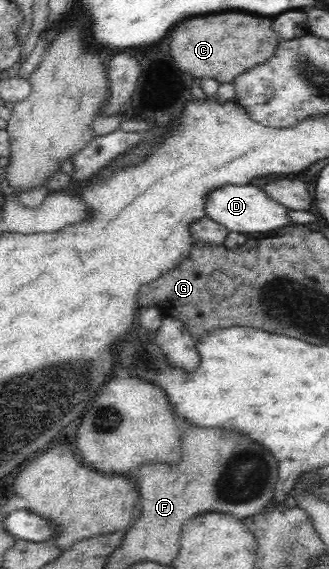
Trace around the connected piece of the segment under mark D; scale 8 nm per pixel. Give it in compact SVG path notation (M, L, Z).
M224 184L223 187L213 190L205 200L205 216L235 233L269 232L269 230L277 231L281 227L288 227L292 224L287 217L288 211L260 188L248 184Z

